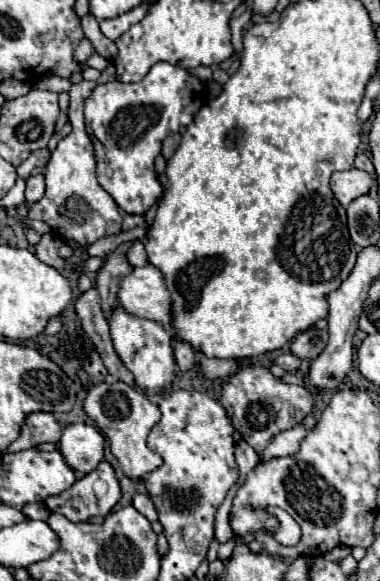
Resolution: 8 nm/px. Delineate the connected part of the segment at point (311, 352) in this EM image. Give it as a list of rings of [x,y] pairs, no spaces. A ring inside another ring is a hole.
[[[310,327],[292,339],[290,349],[300,359],[316,359],[322,353],[322,349],[326,347],[326,341],[328,341],[326,329]]]

